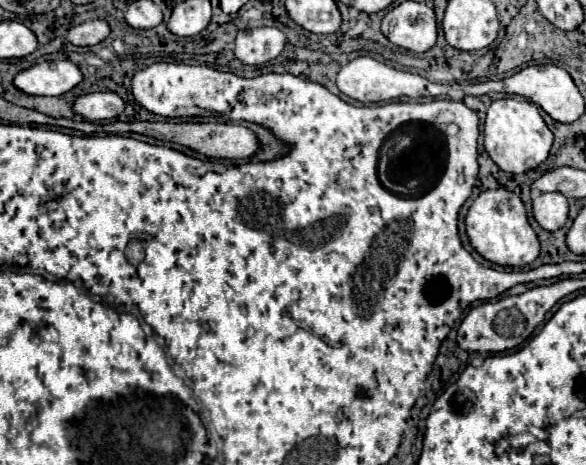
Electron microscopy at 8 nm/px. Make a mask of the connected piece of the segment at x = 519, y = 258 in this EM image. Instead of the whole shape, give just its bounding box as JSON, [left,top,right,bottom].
[464,189,540,267]

